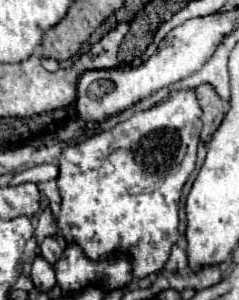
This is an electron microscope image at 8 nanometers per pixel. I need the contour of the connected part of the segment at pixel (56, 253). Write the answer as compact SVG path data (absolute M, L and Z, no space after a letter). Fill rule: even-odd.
M46 237L42 243L40 243L40 255L48 261L48 263L56 263L62 255L62 245L60 245L60 239L58 237Z

